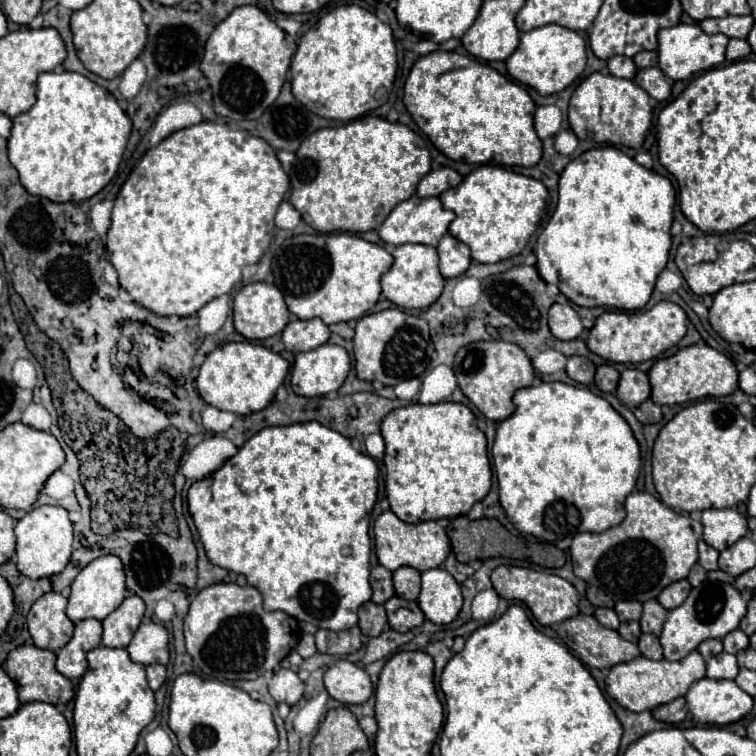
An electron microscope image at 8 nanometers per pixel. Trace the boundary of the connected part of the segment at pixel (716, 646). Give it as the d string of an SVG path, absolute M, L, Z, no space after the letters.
M705 640L705 642L699 644L697 650L705 660L709 660L709 658L717 656L719 652L723 652L723 642L721 640Z

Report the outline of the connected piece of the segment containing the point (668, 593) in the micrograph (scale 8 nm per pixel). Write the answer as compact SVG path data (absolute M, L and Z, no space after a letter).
M677 580L673 584L669 584L659 596L657 596L657 602L661 602L661 606L665 606L667 610L673 610L677 608L689 594L691 590L691 584L687 580Z

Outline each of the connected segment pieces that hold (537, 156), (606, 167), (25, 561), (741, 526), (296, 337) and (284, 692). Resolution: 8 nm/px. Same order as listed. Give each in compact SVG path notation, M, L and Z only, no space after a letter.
M443 50L421 56L407 76L403 102L419 130L451 160L497 166L533 166L541 160L541 140L533 128L535 102L525 88L475 58Z
M613 146L587 150L579 158L571 160L561 172L557 208L537 238L537 272L577 306L641 310L649 302L655 280L669 258L673 206L675 190L665 176L643 168Z
M39 506L27 512L15 524L17 536L17 570L31 578L45 578L59 574L71 556L71 542L73 542L73 526L67 516L67 510L61 506Z
M709 508L703 512L703 540L715 550L725 550L747 534L747 518L733 508Z
M293 320L283 330L283 344L285 350L297 354L313 350L329 340L329 328L319 320Z
M279 668L273 678L269 680L269 694L277 700L277 702L287 702L289 706L297 704L303 696L305 684L301 682L301 678L297 676L295 670L285 670Z

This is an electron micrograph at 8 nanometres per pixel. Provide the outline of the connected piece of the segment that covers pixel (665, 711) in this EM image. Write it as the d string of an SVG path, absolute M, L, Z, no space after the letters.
M677 698L677 700L667 702L663 706L657 706L653 710L653 718L661 720L661 722L667 722L667 724L683 722L685 716L687 716L687 702L685 702L685 698Z

